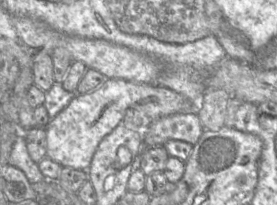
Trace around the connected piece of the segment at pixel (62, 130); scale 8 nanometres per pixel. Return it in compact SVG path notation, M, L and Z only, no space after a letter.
M107 79L91 92L76 94L61 112L50 119L45 127L46 157L62 167L87 171L99 143L122 121L129 108L146 114L152 121L180 112L194 112L187 97L162 85Z

